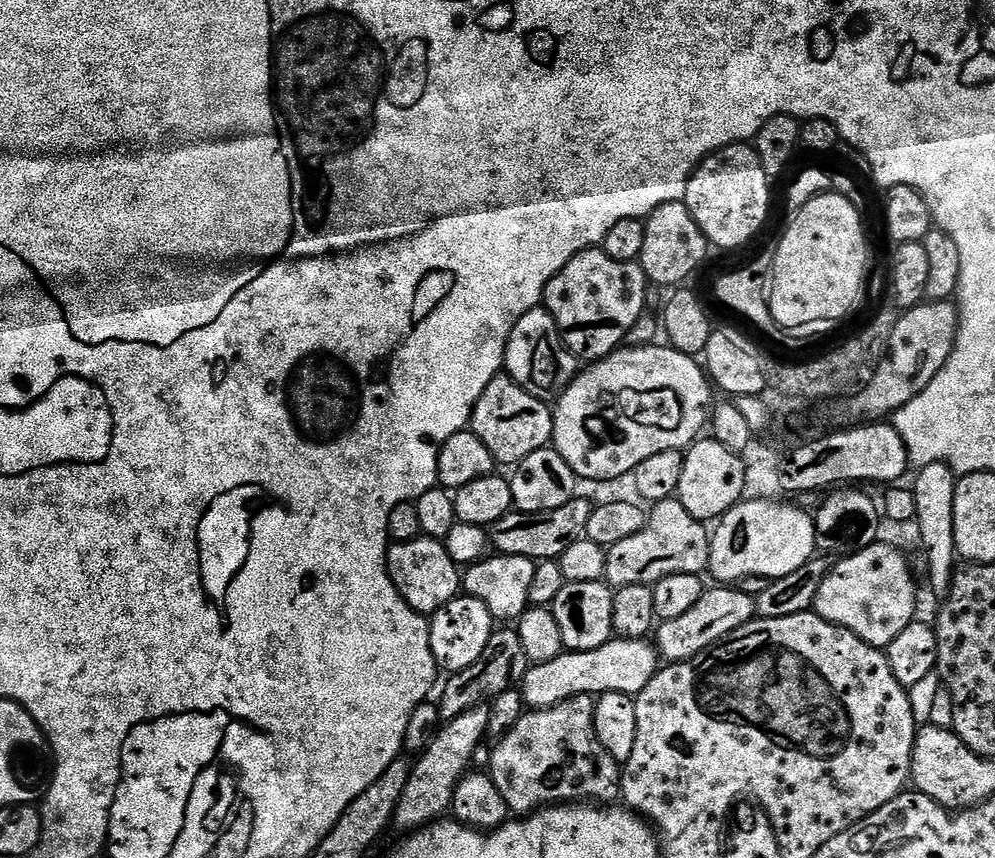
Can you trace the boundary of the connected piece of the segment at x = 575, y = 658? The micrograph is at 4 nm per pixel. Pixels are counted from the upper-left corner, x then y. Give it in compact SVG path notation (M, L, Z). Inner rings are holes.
M613 638L607 640L602 646L598 646L598 650L586 650L585 652L570 652L565 650L561 652L558 658L554 658L550 662L532 664L529 667L528 673L518 685L520 696L524 699L525 705L532 710L553 708L555 704L561 704L575 696L590 696L595 698L602 695L603 692L621 692L635 698L655 678L658 671L656 660L658 661L658 653L647 639L621 640Z

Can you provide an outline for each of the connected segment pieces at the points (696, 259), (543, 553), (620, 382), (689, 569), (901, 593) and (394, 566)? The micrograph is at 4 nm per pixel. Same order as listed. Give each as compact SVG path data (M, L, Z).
M675 200L669 204L658 206L644 220L646 226L646 242L642 246L642 254L638 261L640 269L644 271L649 281L660 284L665 290L671 289L673 286L680 286L683 280L688 280L700 267L704 264L704 259L708 256L710 245L708 239L702 234L702 230L698 226L698 222L694 222L694 218L690 214L690 210L681 201Z
M577 498L558 506L549 512L517 512L515 510L502 517L490 529L490 544L501 556L521 556L537 562L559 560L560 556L576 540L584 536L586 522L590 522L593 501Z
M658 347L617 348L606 358L589 363L585 372L584 369L577 371L568 389L555 401L552 444L581 481L627 477L636 471L639 464L646 462L646 458L654 458L654 454L687 449L701 439L703 432L700 431L709 427L714 407L714 388L705 369L677 348Z
M679 498L660 500L651 505L638 534L630 534L630 538L622 538L622 542L607 549L604 580L613 589L618 589L643 584L651 586L662 578L670 578L670 574L700 576L707 573L712 542L709 529L704 528L707 528L705 521L694 518Z
M872 544L845 560L837 559L818 590L814 611L826 618L826 622L858 634L858 638L862 638L870 646L887 649L888 644L894 642L894 638L898 638L898 634L902 634L902 630L906 630L906 626L910 626L917 619L916 580L912 577L912 568L908 565L907 558L888 544Z
M417 538L393 543L388 549L388 577L400 592L400 597L415 612L431 614L446 606L462 592L462 568L450 558L443 543Z

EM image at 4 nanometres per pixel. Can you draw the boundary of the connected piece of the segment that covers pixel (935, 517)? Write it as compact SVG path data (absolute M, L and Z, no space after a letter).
M945 462L931 463L930 466L919 469L915 474L916 480L912 484L916 510L914 522L915 525L918 524L918 534L928 566L930 588L937 595L937 599L942 600L947 596L952 585L958 562L953 526L954 490L957 477Z

